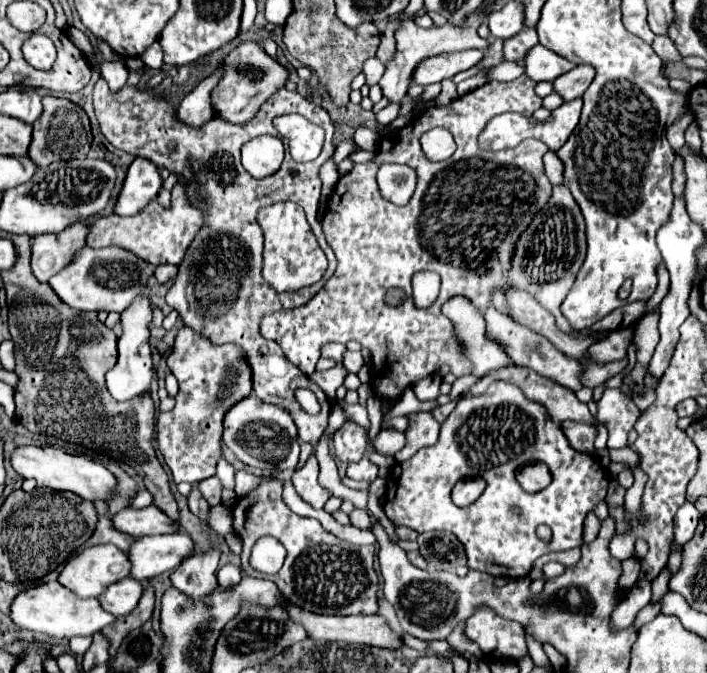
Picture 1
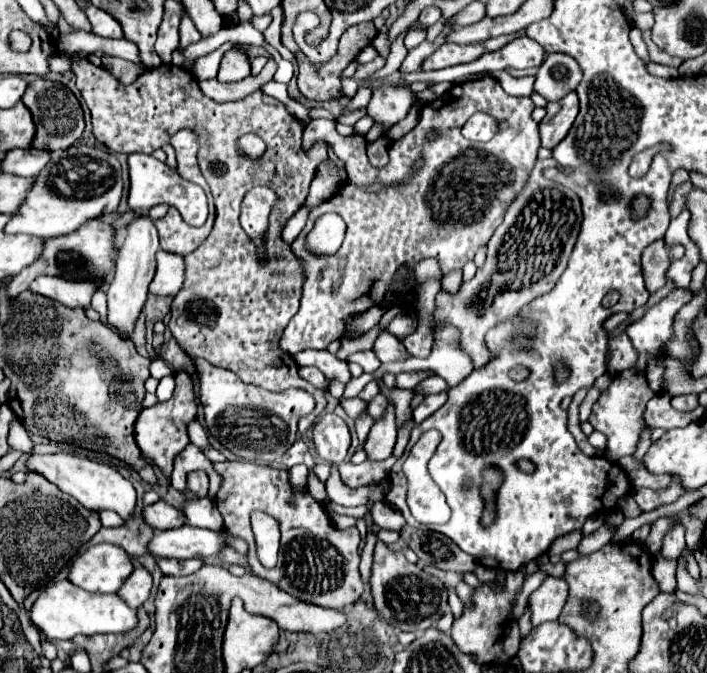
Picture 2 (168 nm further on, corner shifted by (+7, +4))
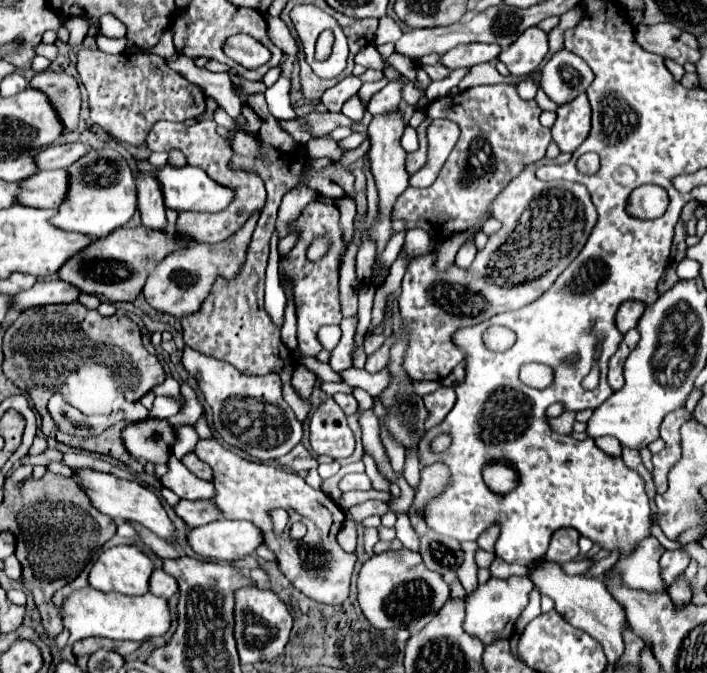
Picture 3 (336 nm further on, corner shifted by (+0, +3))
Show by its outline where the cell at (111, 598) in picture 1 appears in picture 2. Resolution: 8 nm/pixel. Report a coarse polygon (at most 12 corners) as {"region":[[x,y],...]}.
{"region":[[137,567],[117,591],[129,607],[147,601],[153,587],[151,573]]}

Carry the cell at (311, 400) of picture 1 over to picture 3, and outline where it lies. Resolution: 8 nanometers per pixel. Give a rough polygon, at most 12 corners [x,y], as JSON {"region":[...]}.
{"region":[[184,348],[226,444],[276,460],[302,424],[282,382]]}

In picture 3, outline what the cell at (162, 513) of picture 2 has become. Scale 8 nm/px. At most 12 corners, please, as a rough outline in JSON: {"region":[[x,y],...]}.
{"region":[[180,500],[174,506],[178,518],[190,528],[220,518],[212,504]]}

